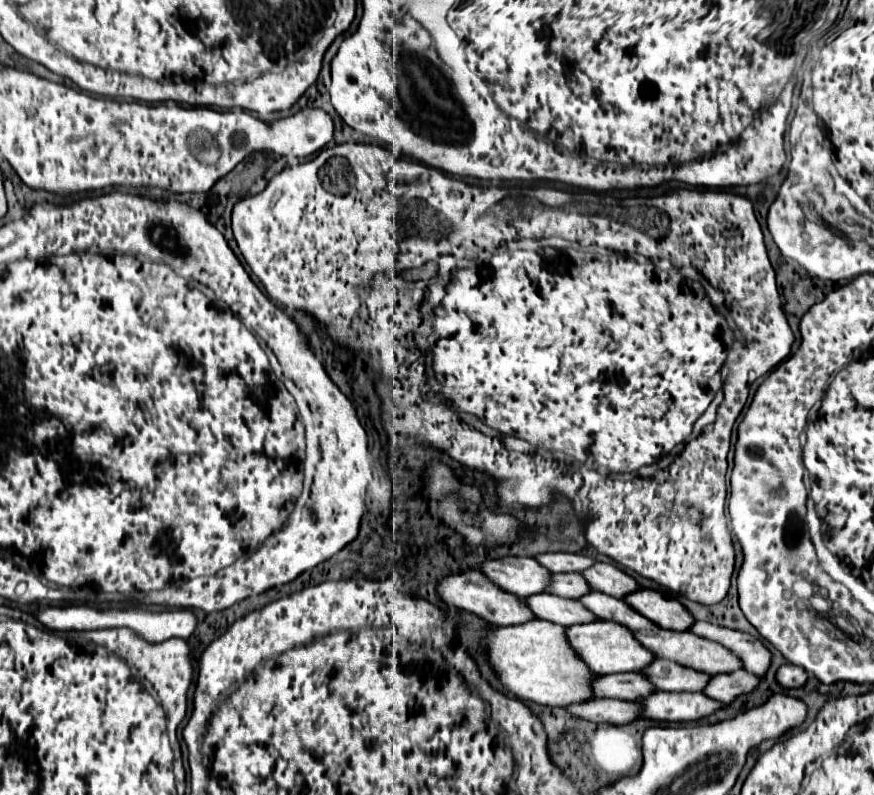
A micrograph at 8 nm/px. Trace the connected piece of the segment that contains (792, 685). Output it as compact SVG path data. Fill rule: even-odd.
M786 663L786 665L782 665L782 667L778 669L776 679L778 679L778 683L780 683L782 687L786 687L786 689L796 689L796 687L802 687L802 685L806 683L808 673L806 673L802 667L798 667L798 665Z

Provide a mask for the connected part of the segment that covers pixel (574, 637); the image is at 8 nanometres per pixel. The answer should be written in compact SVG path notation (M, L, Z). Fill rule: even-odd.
M594 621L594 623L582 623L582 625L572 625L566 631L568 641L572 647L582 655L582 659L590 665L590 669L598 675L608 675L608 673L626 673L626 671L642 671L646 665L650 665L656 657L652 651L648 651L628 627L614 623L614 621Z

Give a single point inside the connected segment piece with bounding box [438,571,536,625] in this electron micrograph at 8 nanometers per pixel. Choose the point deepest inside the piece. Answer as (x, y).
(473, 591)

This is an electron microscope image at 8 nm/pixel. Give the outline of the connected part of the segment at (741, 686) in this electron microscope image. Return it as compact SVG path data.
M746 669L728 673L728 675L714 675L710 683L704 689L704 695L722 701L722 703L732 703L736 697L752 693L760 685L760 677L754 673L748 673Z

